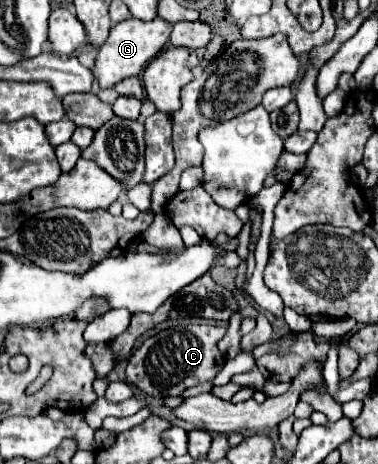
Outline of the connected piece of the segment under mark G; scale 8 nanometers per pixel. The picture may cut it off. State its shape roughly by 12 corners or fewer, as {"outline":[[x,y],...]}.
{"outline":[[130,17],[96,53],[98,87],[140,75],[172,25]]}

